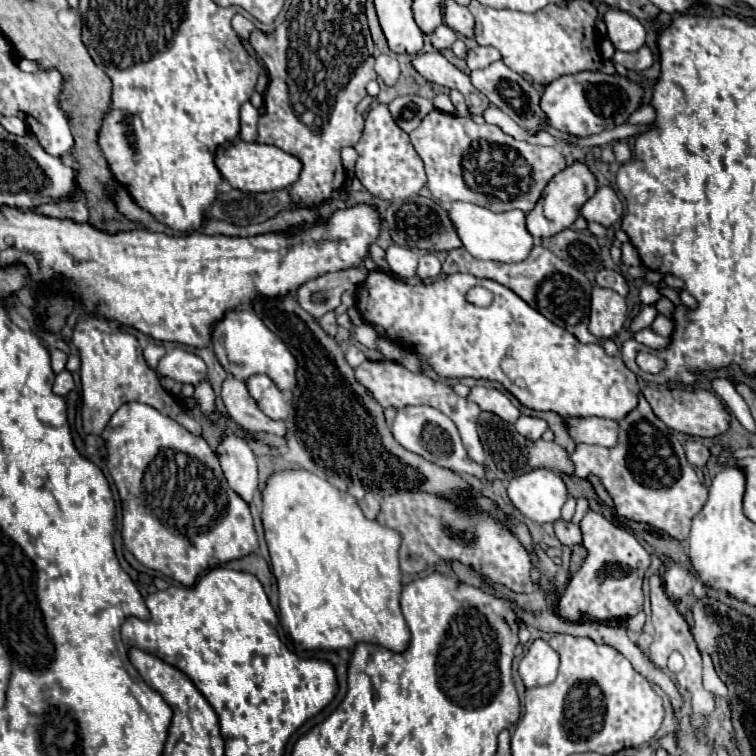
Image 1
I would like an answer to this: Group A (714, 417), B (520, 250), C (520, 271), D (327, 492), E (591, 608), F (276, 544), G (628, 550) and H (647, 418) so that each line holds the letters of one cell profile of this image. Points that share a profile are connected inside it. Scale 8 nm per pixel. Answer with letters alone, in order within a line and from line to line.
A
B
C
D F
E G
H

